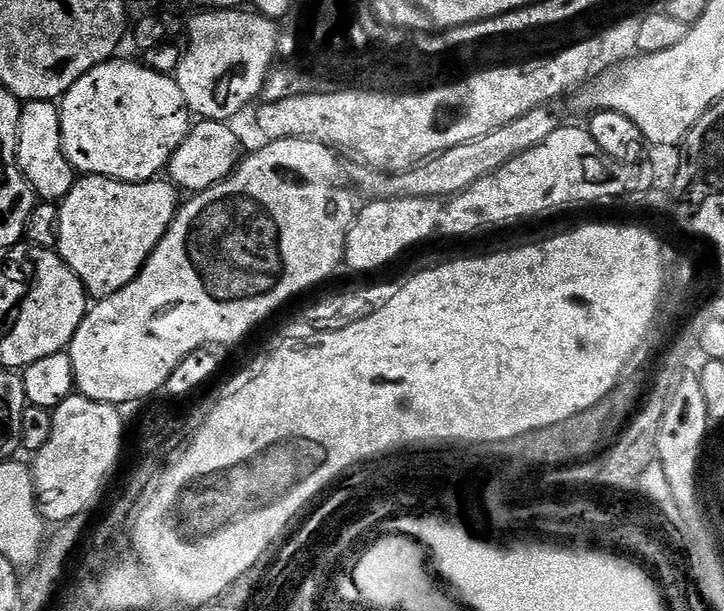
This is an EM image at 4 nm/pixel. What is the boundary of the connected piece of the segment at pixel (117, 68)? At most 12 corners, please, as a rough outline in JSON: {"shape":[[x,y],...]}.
{"shape":[[121,58],[58,101],[73,170],[157,179],[194,120],[172,76]]}

